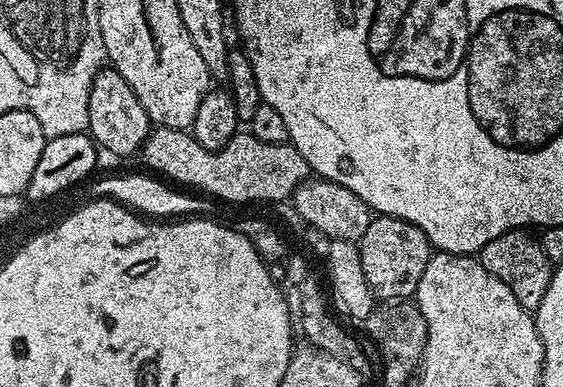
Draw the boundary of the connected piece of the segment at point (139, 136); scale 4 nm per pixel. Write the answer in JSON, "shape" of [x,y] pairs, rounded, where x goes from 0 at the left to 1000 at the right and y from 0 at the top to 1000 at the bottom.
{"shape":[[[187,171],[172,186],[160,222],[160,274],[156,276],[156,341],[179,385],[201,393],[206,403],[236,403],[256,377],[263,354],[266,313],[259,284],[252,284],[252,264],[231,233],[231,212],[217,202],[204,176]]]}

